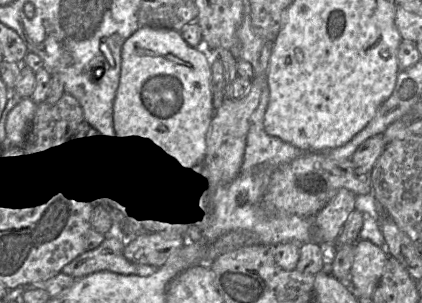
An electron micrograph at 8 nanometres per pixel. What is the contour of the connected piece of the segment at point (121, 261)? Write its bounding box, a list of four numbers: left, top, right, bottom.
[62,233,160,279]

